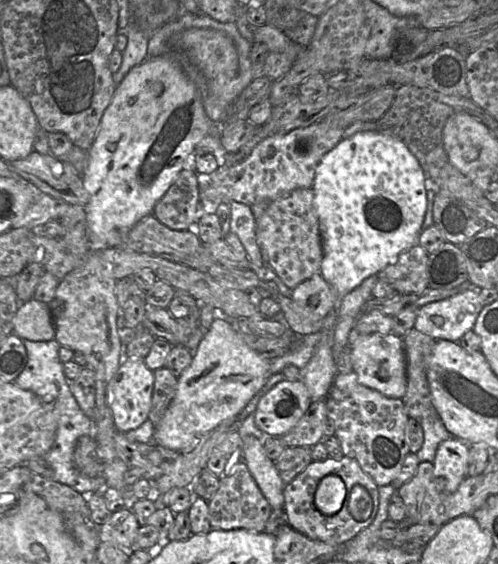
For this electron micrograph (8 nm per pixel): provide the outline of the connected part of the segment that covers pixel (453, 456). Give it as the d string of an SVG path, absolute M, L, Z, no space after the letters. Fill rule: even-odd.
M457 438L443 441L437 449L434 475L438 490L454 493L467 477L469 446Z

